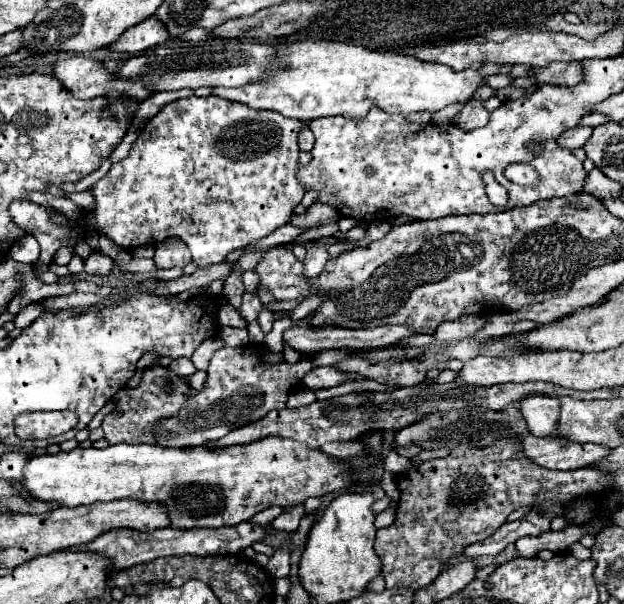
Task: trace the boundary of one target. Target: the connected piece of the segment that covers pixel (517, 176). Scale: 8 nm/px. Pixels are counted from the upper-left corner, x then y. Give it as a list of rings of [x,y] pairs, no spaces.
[[[511,165],[511,167],[507,167],[507,179],[511,179],[513,183],[519,183],[519,185],[535,185],[537,183],[535,169],[529,167],[529,165]]]

